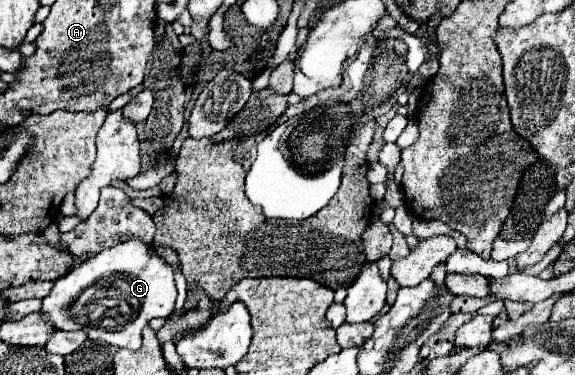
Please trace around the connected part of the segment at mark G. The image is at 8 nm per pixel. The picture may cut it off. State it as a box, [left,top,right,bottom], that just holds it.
[40,240,176,350]

